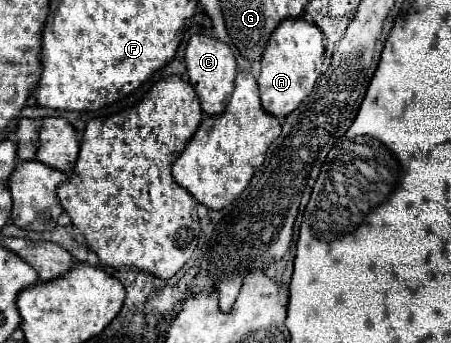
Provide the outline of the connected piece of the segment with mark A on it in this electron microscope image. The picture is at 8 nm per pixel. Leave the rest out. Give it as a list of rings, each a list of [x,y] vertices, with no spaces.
[[[303,18],[283,20],[273,32],[261,58],[261,74],[257,78],[257,84],[261,92],[263,110],[275,118],[287,116],[293,110],[297,110],[297,106],[315,88],[315,82],[321,72],[321,64],[323,64],[323,54],[325,54],[323,34],[315,24]]]

